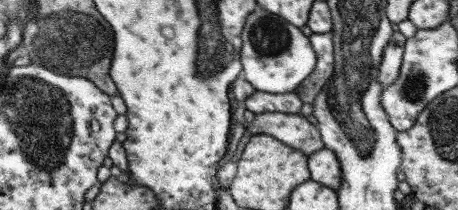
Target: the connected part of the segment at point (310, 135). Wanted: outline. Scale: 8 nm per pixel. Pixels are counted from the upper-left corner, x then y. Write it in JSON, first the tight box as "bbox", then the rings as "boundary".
{"bbox":[250,113,324,157],"boundary":[[[262,113],[250,125],[254,135],[266,133],[276,137],[288,147],[300,149],[306,157],[315,151],[324,148],[319,129],[305,116],[289,113]]]}

